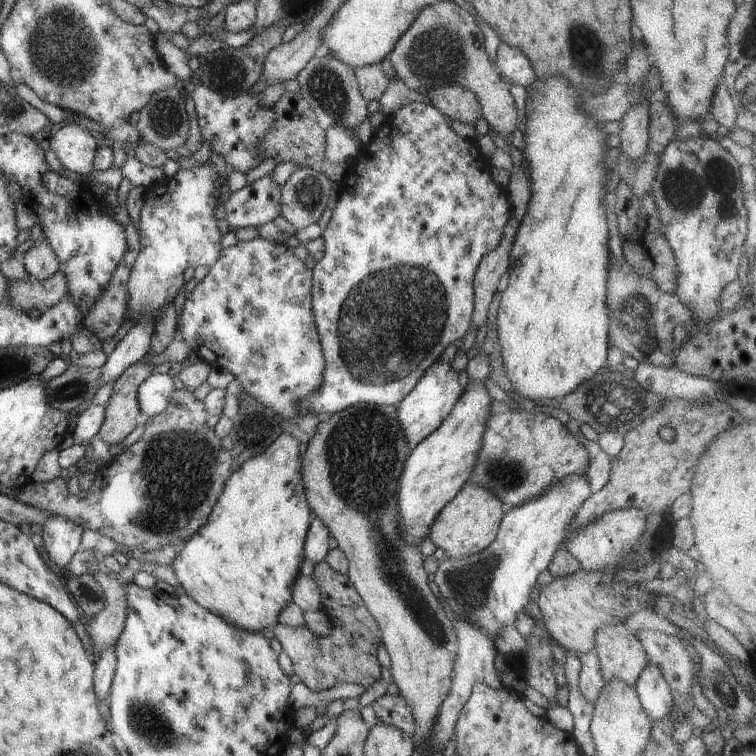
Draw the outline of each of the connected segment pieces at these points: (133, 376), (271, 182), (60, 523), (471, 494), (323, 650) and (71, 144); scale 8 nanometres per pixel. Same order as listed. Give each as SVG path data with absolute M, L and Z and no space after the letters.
M146 356L138 362L128 366L120 378L116 379L114 384L114 392L110 396L110 400L106 405L105 417L97 437L112 446L112 444L122 443L124 438L132 432L137 426L136 418L140 414L137 392L140 384L146 380L154 372L154 364L146 359Z
M267 174L233 192L224 202L225 219L231 230L246 226L259 228L277 218L281 214L281 188L272 174Z
M52 515L44 522L41 532L43 547L48 552L50 560L63 570L68 571L72 556L78 552L82 526L62 515Z
M466 482L460 492L436 514L429 530L430 540L446 552L448 559L463 559L488 548L494 542L503 516L502 502L496 494L492 494L492 490Z
M322 559L315 565L312 576L320 588L322 609L326 615L330 615L332 630L329 636L313 634L305 626L296 628L277 624L274 638L276 647L283 649L290 657L296 676L310 691L320 692L344 682L371 687L382 676L378 661L382 634L378 623L347 574L340 574Z
M68 122L61 128L55 127L44 139L44 143L58 156L64 169L78 172L84 177L94 172L92 163L100 143L88 129L74 122Z

